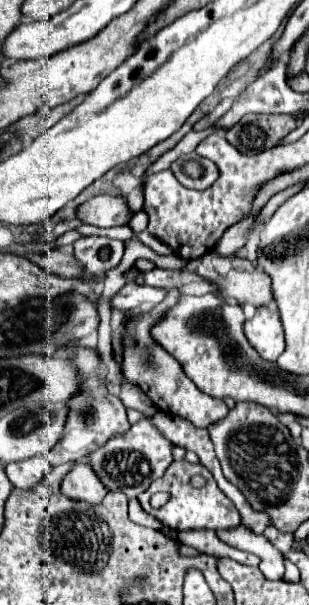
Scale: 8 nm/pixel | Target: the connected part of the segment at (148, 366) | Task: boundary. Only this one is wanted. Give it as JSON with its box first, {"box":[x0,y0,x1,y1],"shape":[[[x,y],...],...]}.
{"box":[122,288,228,428],"shape":[[[172,288],[172,292],[148,312],[142,312],[142,314],[136,314],[130,310],[124,312],[124,316],[128,318],[128,324],[134,324],[134,332],[124,334],[124,340],[122,340],[122,346],[124,346],[122,348],[122,372],[128,382],[136,384],[154,402],[156,408],[178,414],[190,420],[198,428],[208,428],[210,424],[218,422],[220,418],[228,414],[228,406],[224,404],[224,400],[212,398],[200,392],[196,384],[188,380],[184,368],[180,368],[180,362],[174,360],[172,354],[164,352],[164,348],[160,348],[160,344],[156,344],[156,340],[152,338],[152,324],[158,324],[160,320],[164,320],[164,312],[168,312],[168,308],[174,308],[178,298],[180,298],[180,290]]]}

